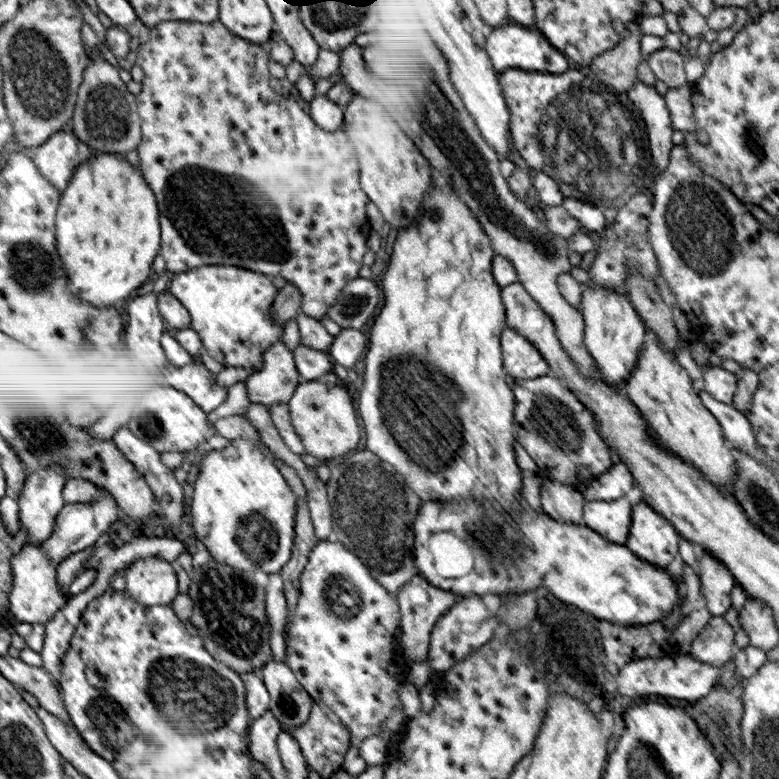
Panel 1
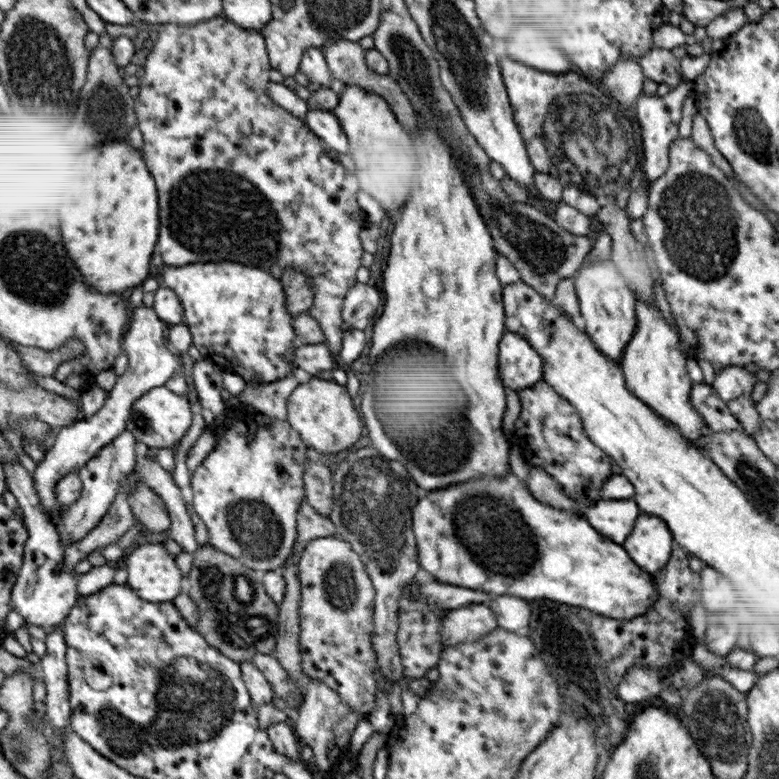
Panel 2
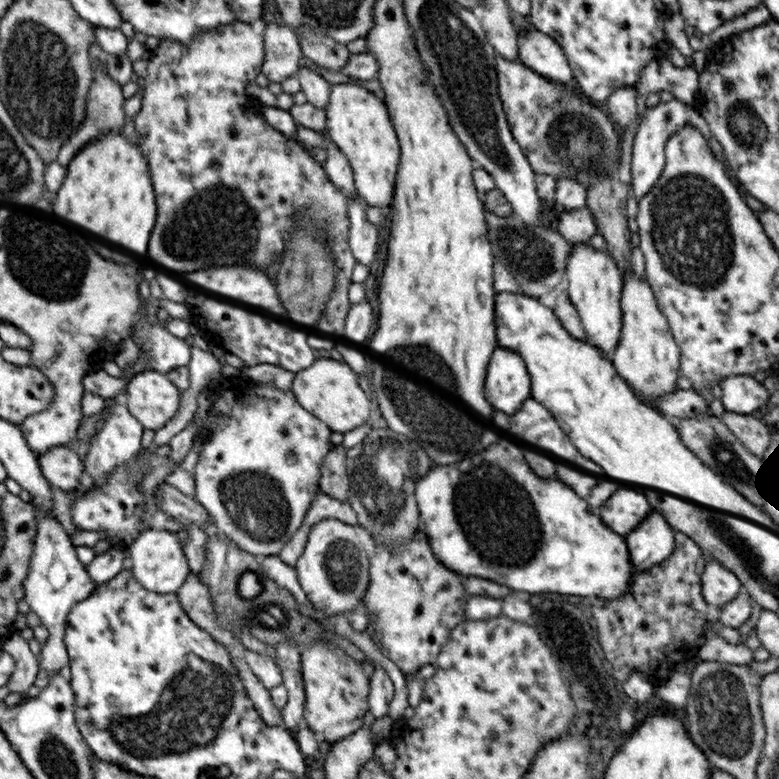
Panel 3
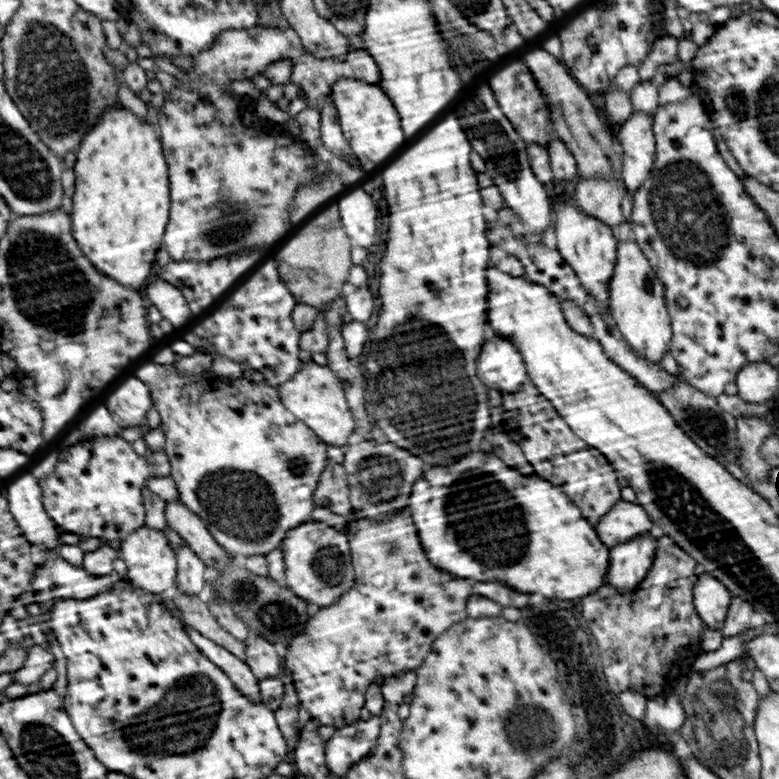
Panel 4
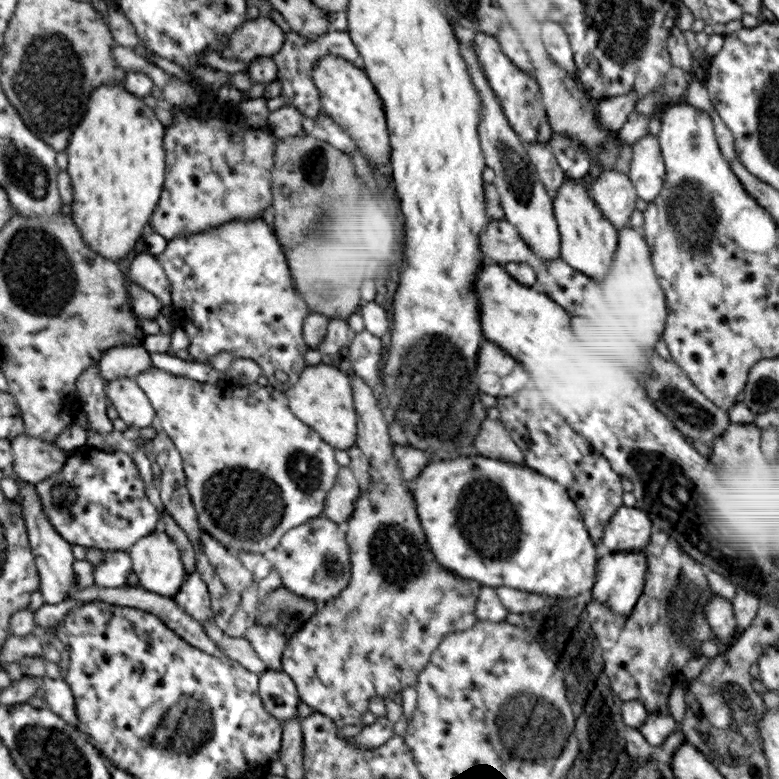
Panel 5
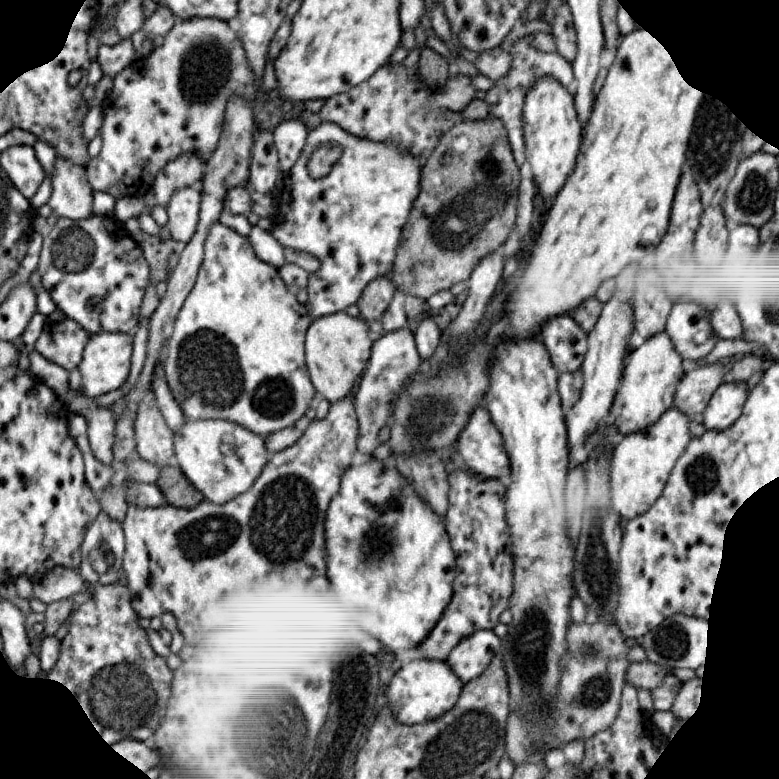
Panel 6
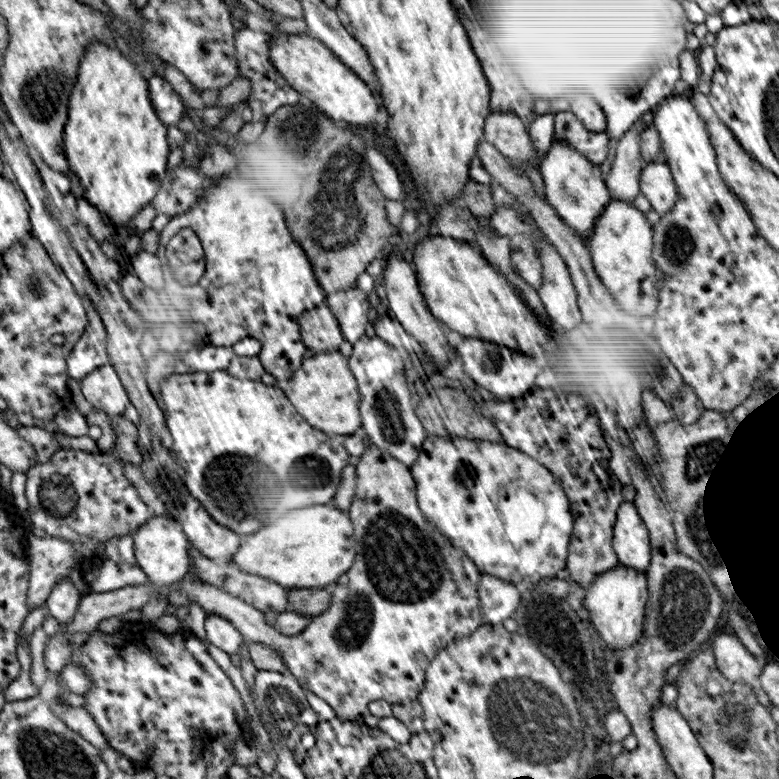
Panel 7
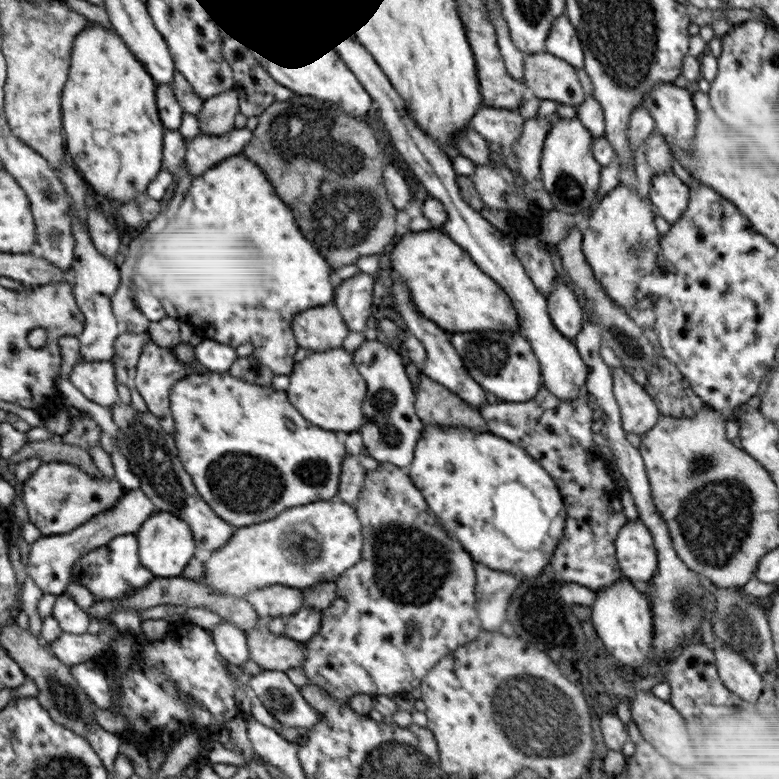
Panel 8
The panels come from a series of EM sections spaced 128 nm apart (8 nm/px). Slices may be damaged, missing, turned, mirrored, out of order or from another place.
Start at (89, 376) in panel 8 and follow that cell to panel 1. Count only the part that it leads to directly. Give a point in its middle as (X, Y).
(165, 418)

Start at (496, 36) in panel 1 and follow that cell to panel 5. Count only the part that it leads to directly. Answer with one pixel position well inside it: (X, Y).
(556, 40)

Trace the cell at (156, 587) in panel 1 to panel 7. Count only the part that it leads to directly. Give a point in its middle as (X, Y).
(162, 547)

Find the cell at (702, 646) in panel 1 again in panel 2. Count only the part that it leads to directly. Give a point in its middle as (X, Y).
(722, 631)

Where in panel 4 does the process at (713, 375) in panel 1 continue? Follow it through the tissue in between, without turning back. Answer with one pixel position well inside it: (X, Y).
(757, 383)

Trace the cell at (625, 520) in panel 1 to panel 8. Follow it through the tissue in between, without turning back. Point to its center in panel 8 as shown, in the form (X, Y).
(635, 547)

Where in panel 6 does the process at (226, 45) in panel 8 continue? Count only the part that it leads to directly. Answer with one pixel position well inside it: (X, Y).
(505, 99)

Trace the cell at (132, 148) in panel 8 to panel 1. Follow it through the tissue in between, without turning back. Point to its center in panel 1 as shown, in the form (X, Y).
(110, 223)

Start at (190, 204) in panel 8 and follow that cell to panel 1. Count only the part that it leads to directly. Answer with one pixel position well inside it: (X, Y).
(230, 308)

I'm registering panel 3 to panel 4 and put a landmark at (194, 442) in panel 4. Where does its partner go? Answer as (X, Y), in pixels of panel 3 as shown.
(209, 436)

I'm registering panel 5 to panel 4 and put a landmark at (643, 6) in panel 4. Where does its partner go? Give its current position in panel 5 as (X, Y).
(656, 22)

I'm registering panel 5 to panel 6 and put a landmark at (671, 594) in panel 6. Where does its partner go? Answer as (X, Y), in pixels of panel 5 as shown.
(736, 355)

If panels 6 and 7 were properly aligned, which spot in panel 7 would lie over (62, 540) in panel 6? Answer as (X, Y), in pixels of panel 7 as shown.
(245, 720)

